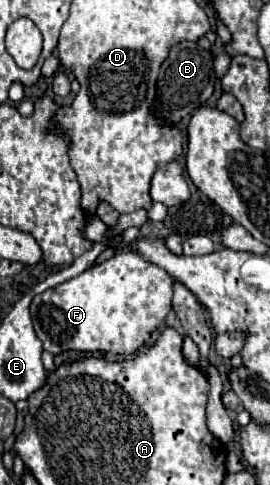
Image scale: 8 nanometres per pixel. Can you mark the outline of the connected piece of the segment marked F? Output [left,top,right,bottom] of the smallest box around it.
[30,249,172,355]

